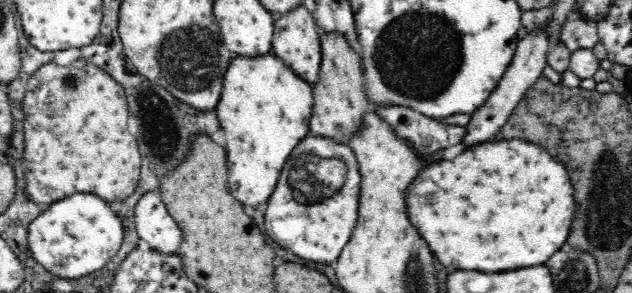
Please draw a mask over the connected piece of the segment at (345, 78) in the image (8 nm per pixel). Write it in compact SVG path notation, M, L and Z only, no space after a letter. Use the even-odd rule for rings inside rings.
M338 32L333 34L320 34L322 61L319 72L319 80L317 84L312 86L314 98L313 112L310 118L310 134L334 140L339 144L349 145L349 140L361 130L363 126L363 116L368 111L372 110L373 105L370 104L367 98L367 93L364 88L364 69L358 63L355 51L347 44L345 37Z

